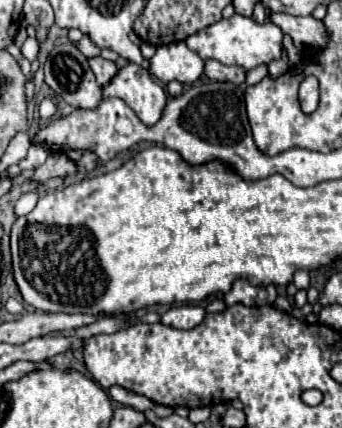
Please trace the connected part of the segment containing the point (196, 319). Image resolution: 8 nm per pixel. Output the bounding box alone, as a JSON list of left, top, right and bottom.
[160,305,206,329]

